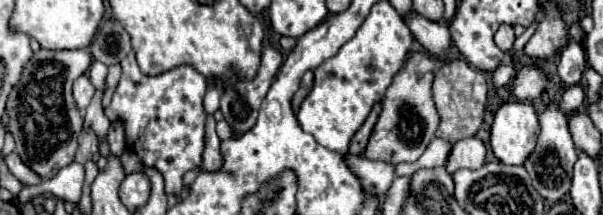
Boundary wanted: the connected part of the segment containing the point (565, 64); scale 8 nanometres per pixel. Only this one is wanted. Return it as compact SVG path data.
M569 38L569 42L565 44L563 52L561 52L561 60L559 60L559 76L561 80L571 86L571 84L579 84L583 70L585 70L587 62L585 62L585 48L581 42L577 42L575 38Z

